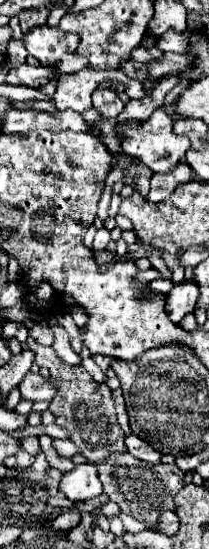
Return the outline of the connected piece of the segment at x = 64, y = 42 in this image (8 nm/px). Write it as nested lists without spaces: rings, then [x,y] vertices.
[[[42,25],[38,29],[32,29],[22,37],[28,53],[36,57],[42,65],[54,65],[60,61],[60,57],[68,51],[76,51],[78,47],[78,35],[76,33],[64,33],[58,27]]]

